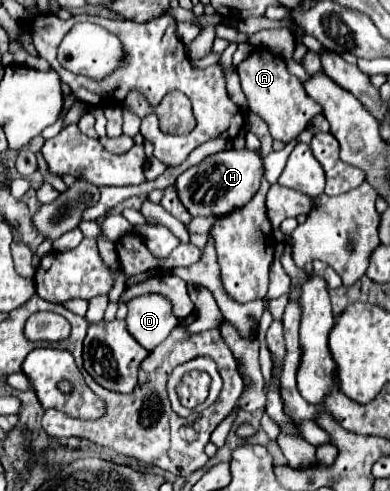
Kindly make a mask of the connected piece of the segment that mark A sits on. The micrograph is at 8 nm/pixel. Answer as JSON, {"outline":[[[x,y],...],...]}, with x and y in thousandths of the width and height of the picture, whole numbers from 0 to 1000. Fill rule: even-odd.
{"outline":[[[646,102],[631,122],[610,130],[610,155],[621,187],[631,191],[641,228],[662,232],[692,265],[692,277],[703,285],[744,289],[754,277],[764,277],[790,248],[821,232],[821,216],[785,191],[774,167],[749,155],[733,138],[733,122],[687,106],[687,102]]]}

